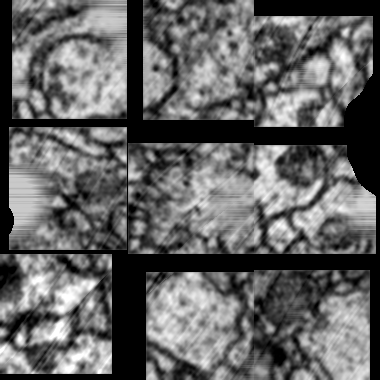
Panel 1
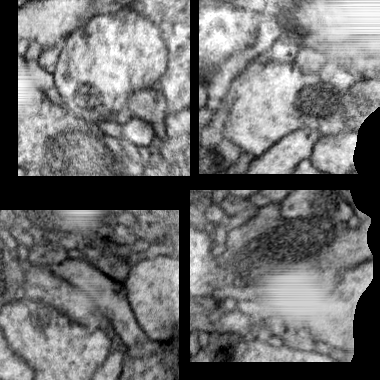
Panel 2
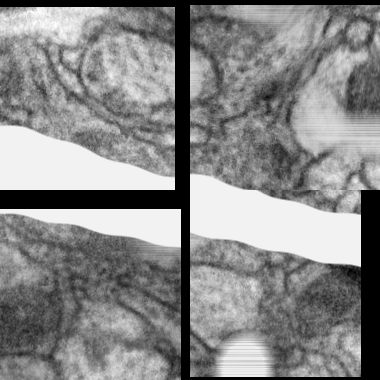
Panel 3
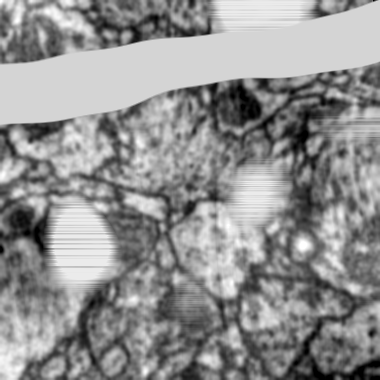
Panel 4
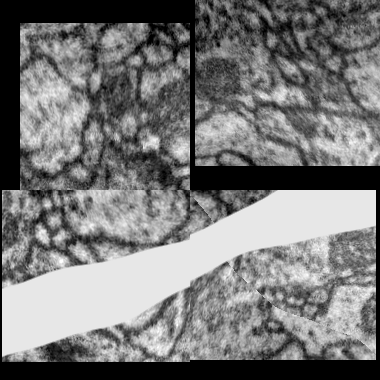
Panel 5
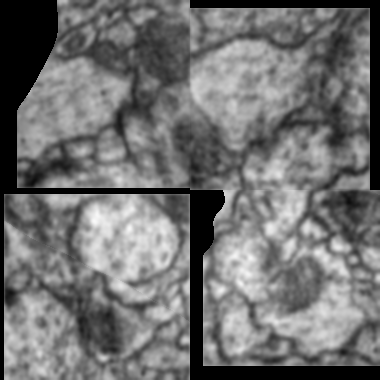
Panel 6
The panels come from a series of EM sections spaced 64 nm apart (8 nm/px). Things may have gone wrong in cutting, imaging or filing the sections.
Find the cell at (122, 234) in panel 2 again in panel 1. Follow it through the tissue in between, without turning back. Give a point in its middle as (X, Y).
(137, 228)

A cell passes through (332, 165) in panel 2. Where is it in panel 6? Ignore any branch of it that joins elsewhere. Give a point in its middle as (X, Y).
(238, 337)

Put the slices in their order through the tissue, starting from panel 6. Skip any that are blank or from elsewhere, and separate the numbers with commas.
6, 4, 5, 1, 3, 2

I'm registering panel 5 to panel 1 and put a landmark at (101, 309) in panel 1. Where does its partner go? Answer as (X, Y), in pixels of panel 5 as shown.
(351, 98)

